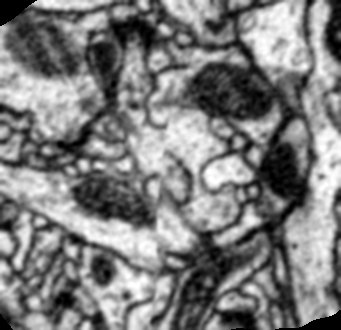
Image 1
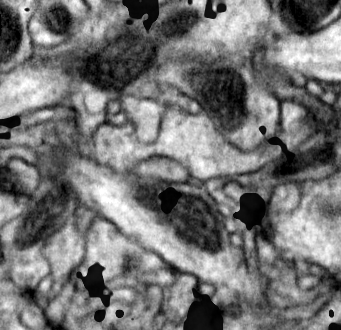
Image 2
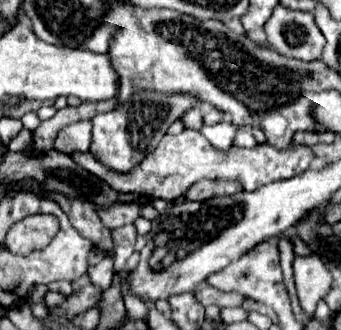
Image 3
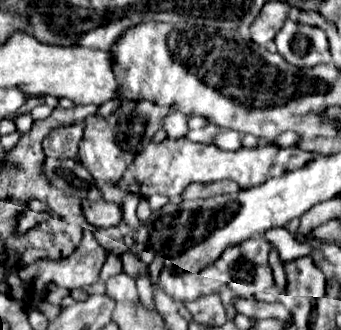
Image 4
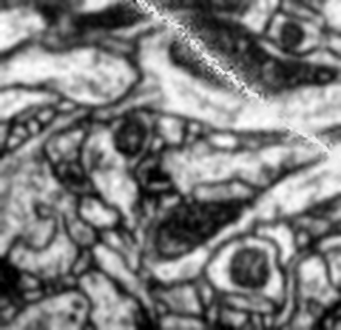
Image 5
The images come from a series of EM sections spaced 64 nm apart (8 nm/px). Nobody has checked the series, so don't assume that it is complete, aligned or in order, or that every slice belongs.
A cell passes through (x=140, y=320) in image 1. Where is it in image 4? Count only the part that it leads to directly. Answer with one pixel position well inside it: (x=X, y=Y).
(x=306, y=283)

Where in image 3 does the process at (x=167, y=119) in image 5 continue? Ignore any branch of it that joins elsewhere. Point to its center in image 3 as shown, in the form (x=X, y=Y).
(x=194, y=119)

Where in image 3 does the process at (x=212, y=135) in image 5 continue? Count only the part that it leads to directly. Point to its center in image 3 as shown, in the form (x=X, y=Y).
(x=246, y=140)

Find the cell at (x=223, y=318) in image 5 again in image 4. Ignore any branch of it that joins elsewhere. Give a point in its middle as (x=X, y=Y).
(x=273, y=327)

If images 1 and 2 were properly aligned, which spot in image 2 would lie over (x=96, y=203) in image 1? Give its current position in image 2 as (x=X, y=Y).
(x=195, y=233)

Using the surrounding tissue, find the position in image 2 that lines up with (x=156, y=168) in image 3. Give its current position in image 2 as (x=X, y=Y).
(x=214, y=148)

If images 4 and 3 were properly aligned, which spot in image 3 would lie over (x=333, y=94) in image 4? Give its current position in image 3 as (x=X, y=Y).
(x=322, y=83)

